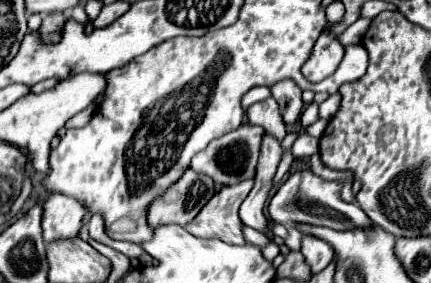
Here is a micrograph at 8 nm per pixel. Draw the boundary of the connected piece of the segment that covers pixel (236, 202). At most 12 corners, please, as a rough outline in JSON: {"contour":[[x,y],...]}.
{"contour":[[254,180],[222,186],[186,224],[198,238],[246,244],[238,210]]}

